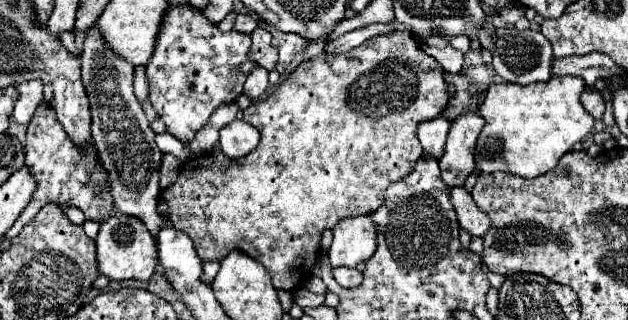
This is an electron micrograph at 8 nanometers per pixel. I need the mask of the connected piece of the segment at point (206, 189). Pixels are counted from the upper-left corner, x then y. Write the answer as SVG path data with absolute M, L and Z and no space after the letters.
M397 31L395 35L389 37L375 37L373 41L367 41L365 45L351 49L347 55L343 53L341 57L317 55L315 59L301 63L269 97L243 111L243 120L253 125L255 129L259 129L261 133L261 141L255 151L251 151L241 159L229 159L222 153L195 155L191 157L191 161L183 165L179 179L163 191L163 199L169 205L169 219L173 227L185 231L193 239L195 251L201 257L201 261L221 261L227 257L227 253L231 253L231 249L239 249L241 253L257 259L269 271L275 289L283 289L283 291L299 289L299 285L305 285L307 279L311 277L311 267L317 261L321 249L321 233L325 229L333 229L333 225L341 221L341 217L369 215L383 205L387 187L393 181L409 175L417 157L421 157L423 153L421 143L417 141L417 123L441 115L447 101L449 101L449 91L447 91L447 83L443 81L443 67L433 57L429 57L407 33Z

